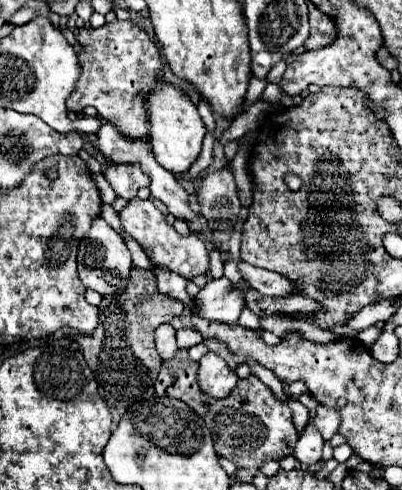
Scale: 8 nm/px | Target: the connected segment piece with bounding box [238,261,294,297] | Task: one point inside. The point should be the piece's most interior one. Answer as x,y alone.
269,283

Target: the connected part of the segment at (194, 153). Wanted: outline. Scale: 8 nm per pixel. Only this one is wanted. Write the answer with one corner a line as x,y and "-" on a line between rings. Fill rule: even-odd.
160,83
158,89
146,99
148,105
148,121
150,121
150,145
154,151
154,157
158,163
174,173
182,175
186,173
192,163
198,159
202,149
202,139
206,135
204,123
196,111
196,105
182,93
182,89
174,87
172,83

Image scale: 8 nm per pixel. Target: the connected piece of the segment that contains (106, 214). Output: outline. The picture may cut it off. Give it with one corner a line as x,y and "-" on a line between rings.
102,205
102,209
100,209
100,217
110,225
110,227
114,227
116,231
118,231
118,235
122,237
122,233
124,233
124,229
122,229
122,223
120,223
120,217
118,217
118,213
112,209
112,205

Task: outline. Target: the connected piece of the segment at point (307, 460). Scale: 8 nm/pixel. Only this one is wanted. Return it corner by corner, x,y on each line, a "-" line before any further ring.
308,423
302,437
296,443
294,457
304,465
318,463
322,459
322,447
324,447
324,439
322,439
320,431
312,423

